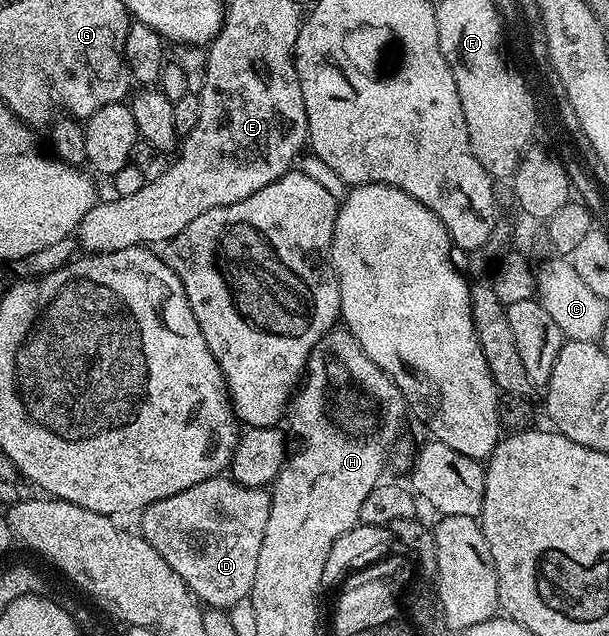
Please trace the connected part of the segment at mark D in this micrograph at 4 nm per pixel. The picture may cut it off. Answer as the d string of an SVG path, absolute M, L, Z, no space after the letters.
M220 475L218 477L210 477L201 483L197 483L193 487L189 487L185 491L177 491L177 495L169 495L167 499L161 499L148 505L142 510L137 526L138 532L142 535L150 545L163 556L165 563L169 563L169 567L173 567L173 571L177 571L177 575L181 575L181 579L189 586L191 592L204 606L213 609L230 610L232 606L240 601L246 601L251 596L251 588L253 587L253 579L255 578L255 564L257 563L257 555L261 551L261 539L265 539L265 523L269 523L269 507L271 506L271 494L266 488L250 489L244 485L237 484L231 480L230 476Z

